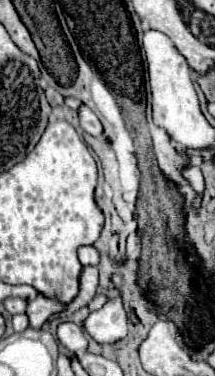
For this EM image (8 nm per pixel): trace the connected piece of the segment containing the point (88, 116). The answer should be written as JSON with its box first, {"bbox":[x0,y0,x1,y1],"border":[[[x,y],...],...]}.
{"bbox":[79,106,101,136],"border":[[[81,106],[79,108],[79,124],[81,124],[81,128],[85,132],[89,132],[93,136],[99,136],[101,134],[101,122],[99,122],[99,118],[87,106]]]}

